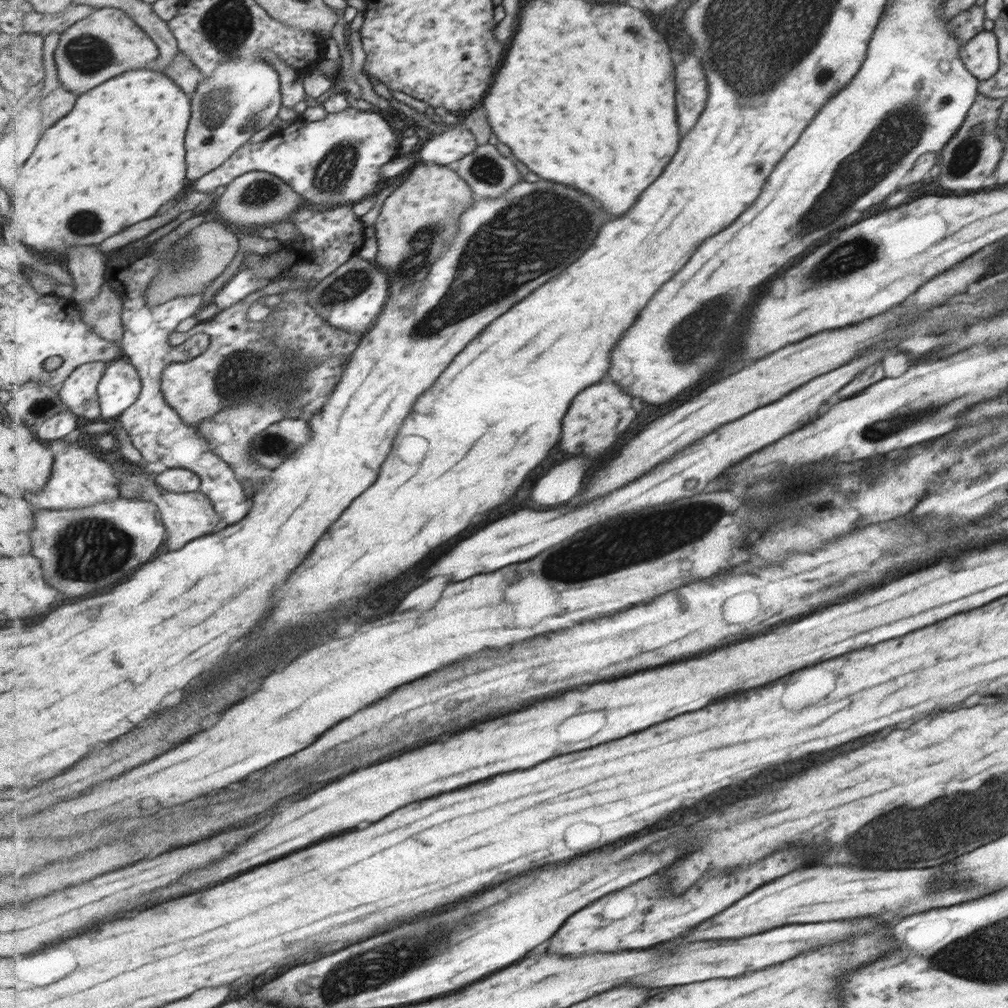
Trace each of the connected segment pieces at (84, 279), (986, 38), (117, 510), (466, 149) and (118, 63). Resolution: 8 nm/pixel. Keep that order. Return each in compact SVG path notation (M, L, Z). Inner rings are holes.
M98 245L72 246L68 248L68 254L64 257L68 262L68 270L73 276L75 289L72 298L81 303L93 300L106 282L109 258L99 251Z
M985 29L979 31L962 44L959 58L962 58L966 69L979 81L991 78L998 69L996 36Z
M127 494L85 508L38 509L31 553L43 560L47 582L67 596L73 596L75 588L79 588L79 594L111 590L119 582L133 576L135 568L149 562L159 546L163 548L168 534L161 516L158 504ZM75 582L83 584L73 586Z
M458 122L458 127L433 136L427 144L422 146L421 160L426 164L454 166L465 156L471 154L477 145L475 136Z
M105 7L67 28L54 53L60 85L80 95L123 72L150 68L160 56L158 44L120 8Z

